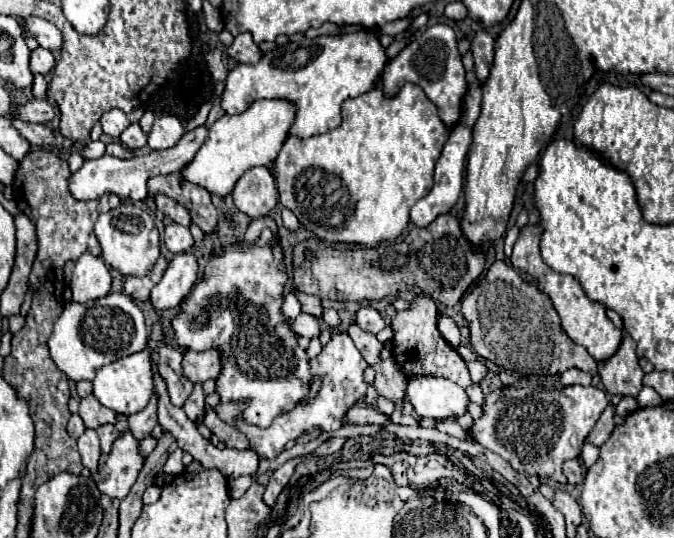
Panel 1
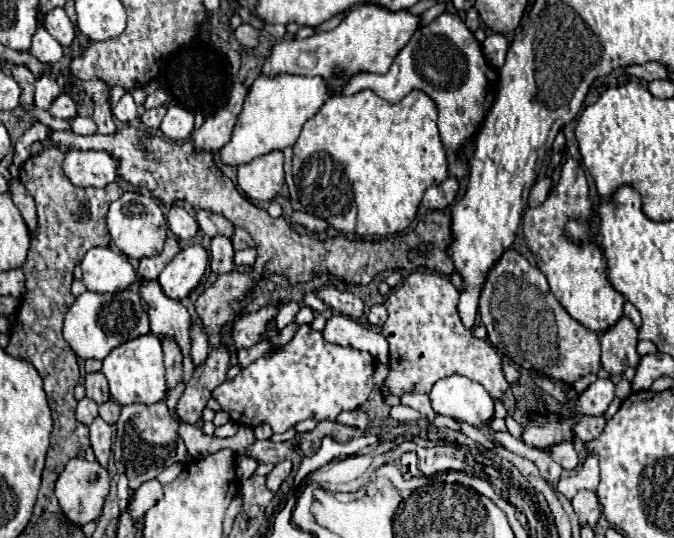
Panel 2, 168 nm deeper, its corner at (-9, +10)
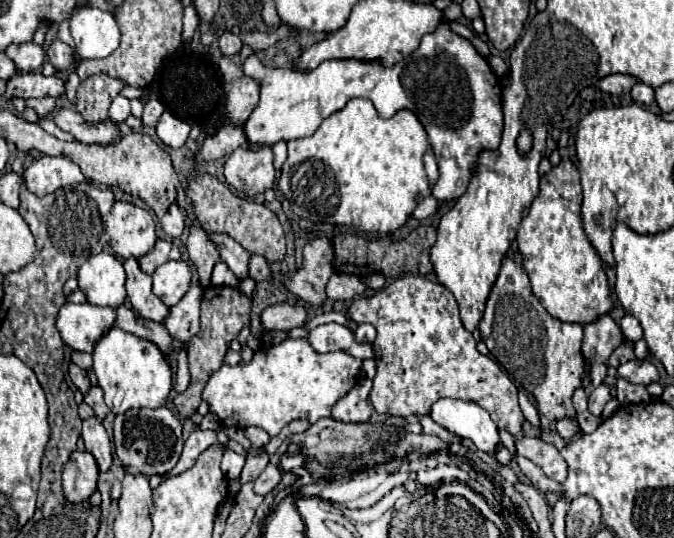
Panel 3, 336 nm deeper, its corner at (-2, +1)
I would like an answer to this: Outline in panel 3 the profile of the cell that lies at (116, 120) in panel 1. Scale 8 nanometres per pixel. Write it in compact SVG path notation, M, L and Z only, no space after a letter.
M117 95L111 103L111 109L109 109L109 119L113 123L123 123L127 117L131 115L131 109L129 109L129 99Z

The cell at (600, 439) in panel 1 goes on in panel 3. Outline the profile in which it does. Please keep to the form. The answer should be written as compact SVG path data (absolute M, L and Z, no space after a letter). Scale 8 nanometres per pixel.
M565 417L565 419L559 419L557 421L557 433L563 437L563 439L571 439L573 435L579 433L579 423L575 417Z

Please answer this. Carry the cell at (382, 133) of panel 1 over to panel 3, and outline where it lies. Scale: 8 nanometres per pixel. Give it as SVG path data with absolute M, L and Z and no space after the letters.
M351 99L341 111L327 117L311 137L293 139L287 147L289 157L281 169L277 187L291 203L293 213L311 223L351 227L369 235L393 233L407 223L417 203L431 195L431 189L439 179L437 159L429 145L427 131L415 113L401 109L391 119L383 119L369 99Z

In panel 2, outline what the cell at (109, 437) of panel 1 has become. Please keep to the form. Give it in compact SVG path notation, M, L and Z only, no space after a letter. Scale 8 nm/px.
M108 400L108 402L100 404L100 418L104 418L104 422L116 424L118 416L120 416L120 404L116 404L114 400Z

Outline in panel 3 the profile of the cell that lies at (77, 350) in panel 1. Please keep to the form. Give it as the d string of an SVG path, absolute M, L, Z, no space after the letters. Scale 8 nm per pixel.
M65 303L57 315L57 331L73 351L93 353L93 343L113 329L117 307L97 307L91 303Z

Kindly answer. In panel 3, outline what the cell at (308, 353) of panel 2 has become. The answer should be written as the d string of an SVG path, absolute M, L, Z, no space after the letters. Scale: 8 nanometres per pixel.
M285 339L279 345L273 347L261 347L255 351L253 361L249 365L239 363L237 367L229 367L227 363L211 375L203 399L209 403L209 411L213 411L219 417L219 423L223 427L237 427L237 429L247 429L251 425L257 425L265 429L271 437L279 435L279 431L289 425L295 419L307 419L309 423L315 423L317 419L331 417L333 405L345 397L361 379L361 361L343 353L317 353L309 345L307 339Z

